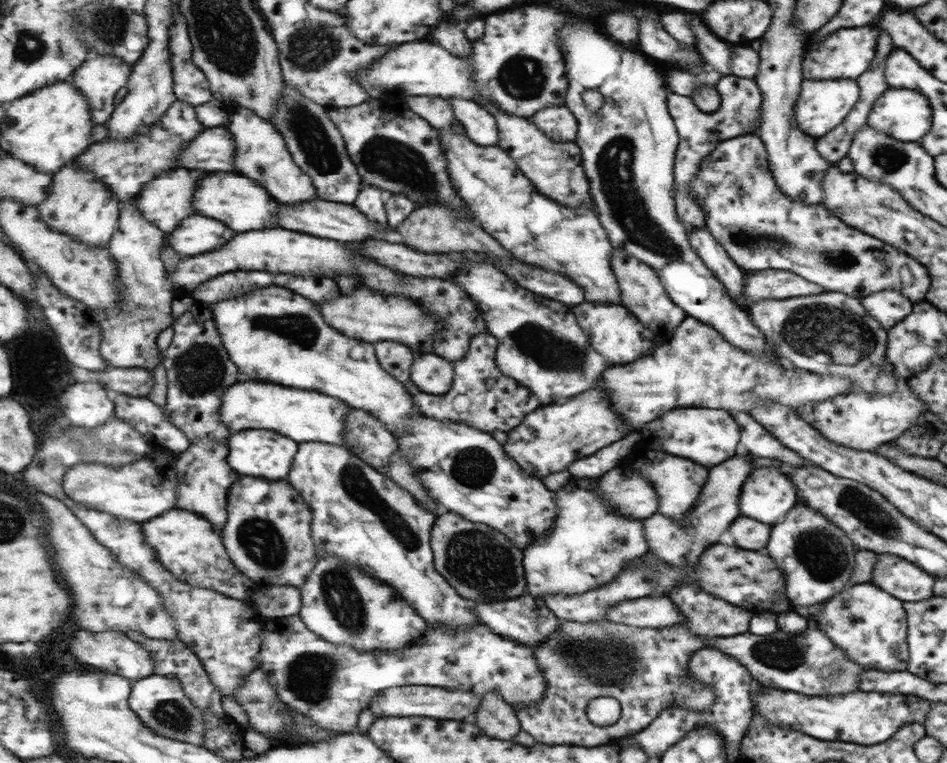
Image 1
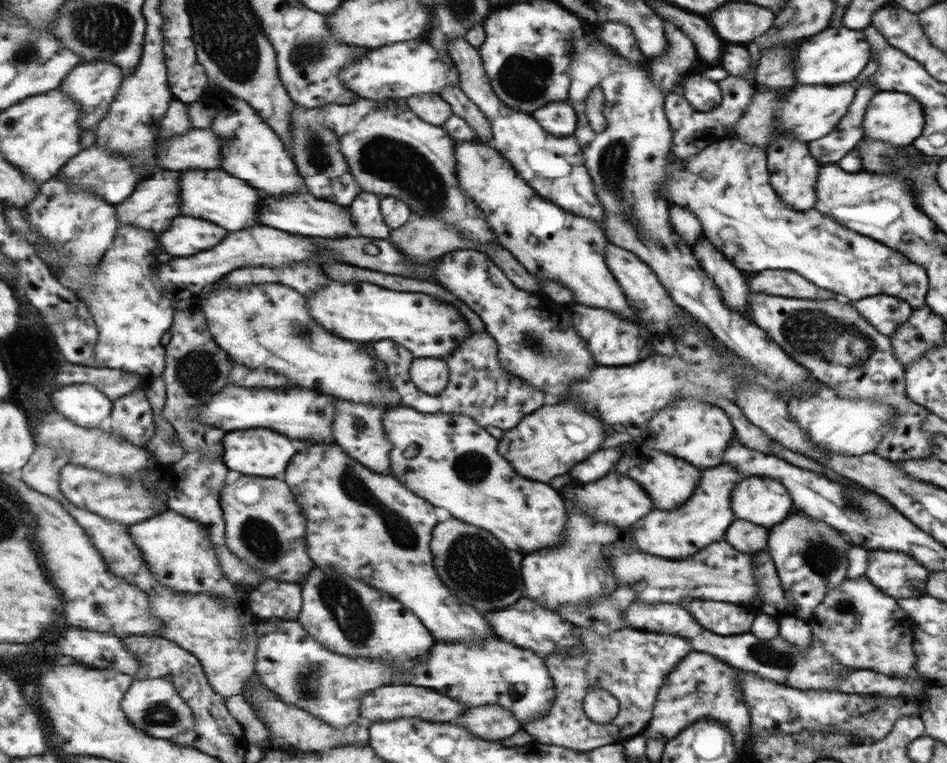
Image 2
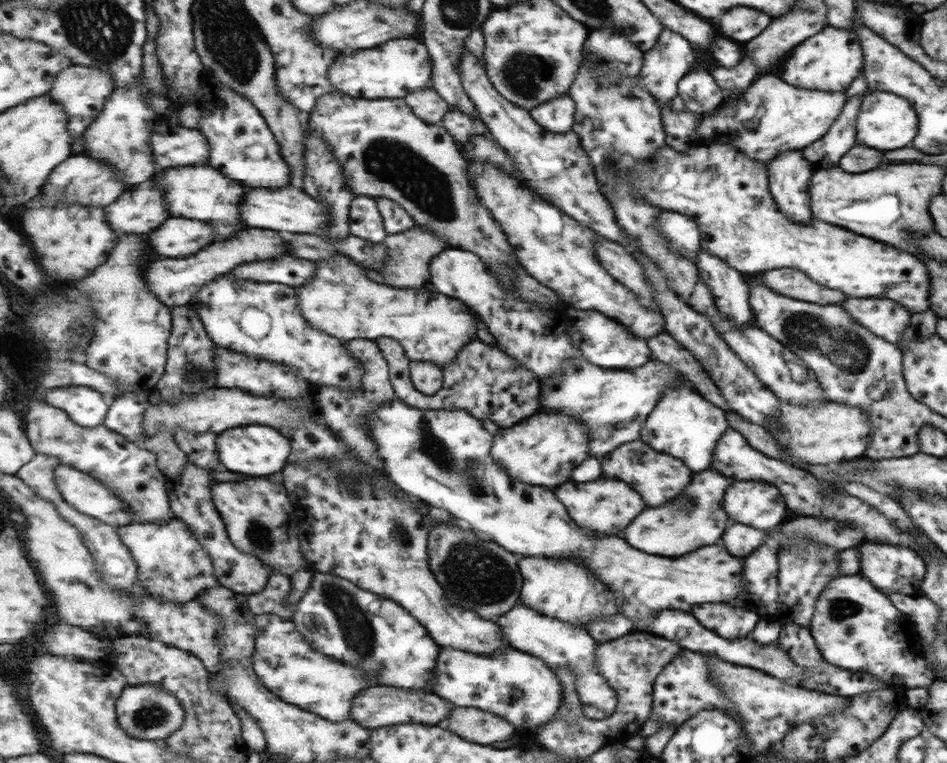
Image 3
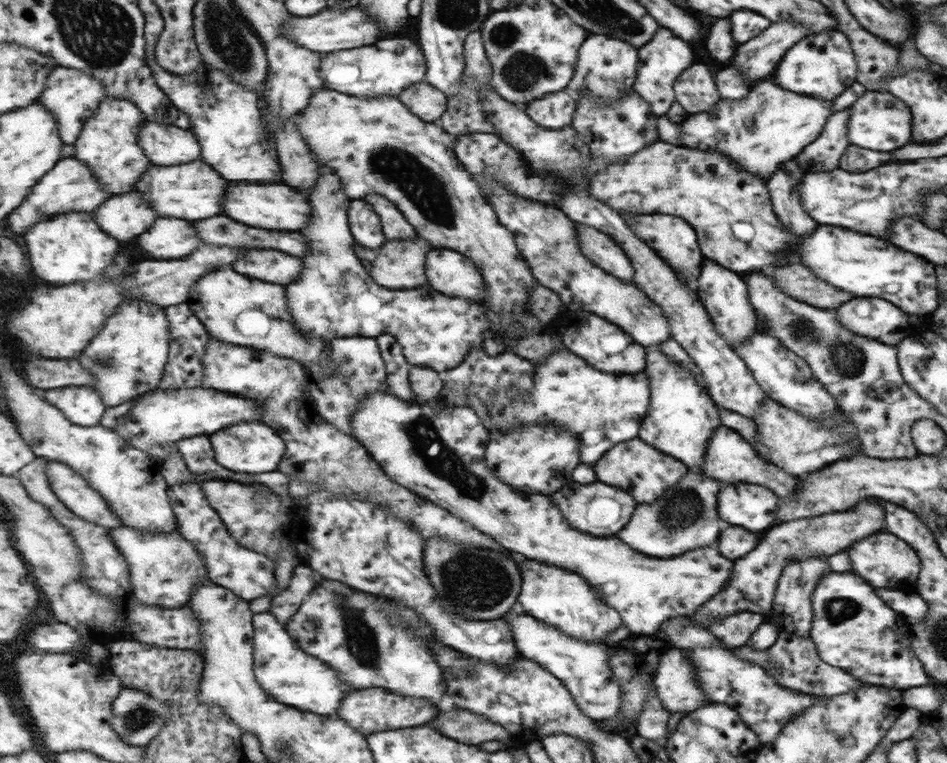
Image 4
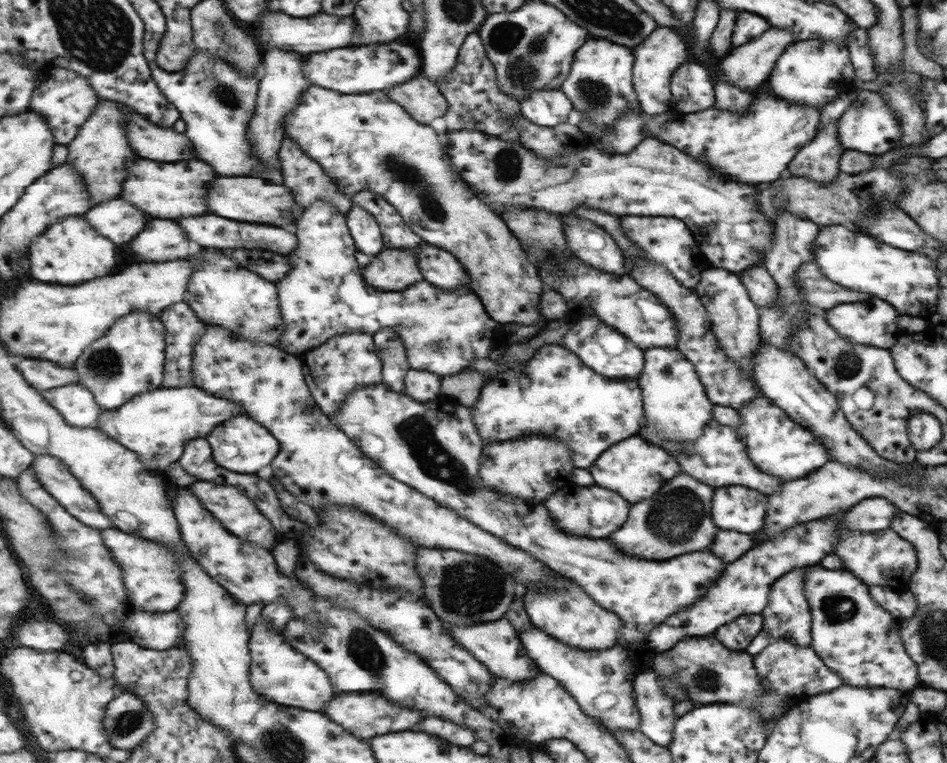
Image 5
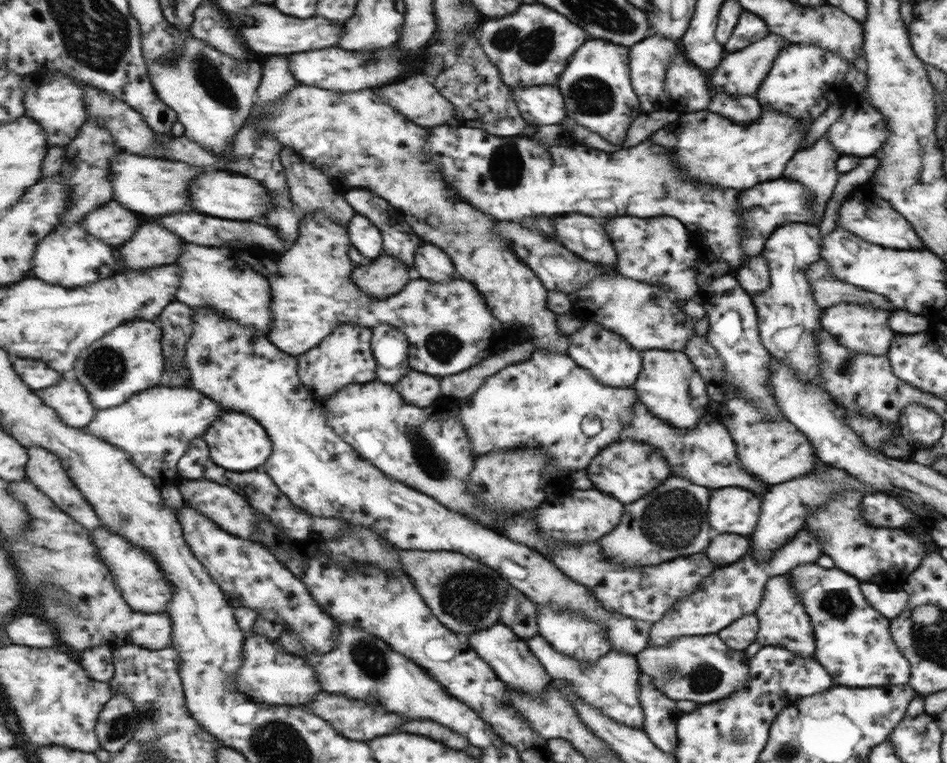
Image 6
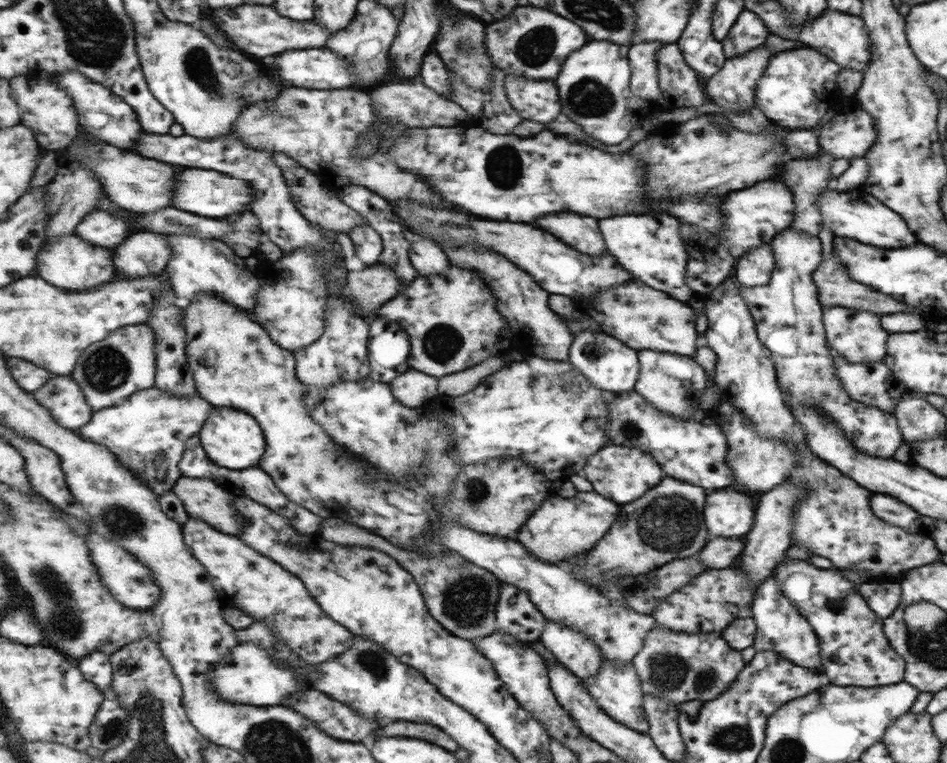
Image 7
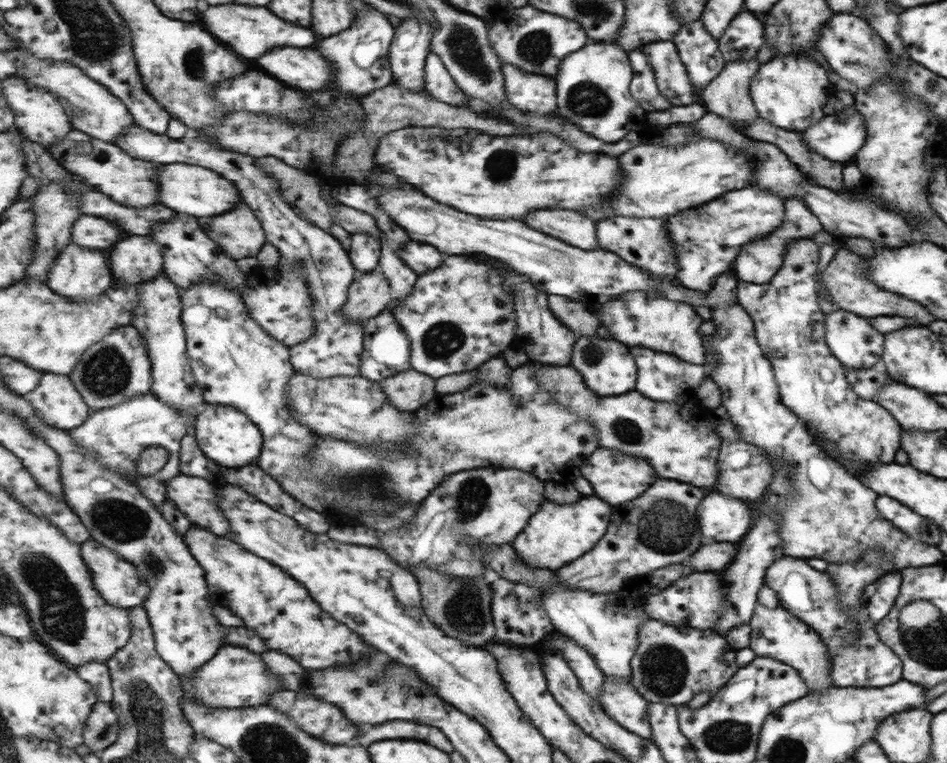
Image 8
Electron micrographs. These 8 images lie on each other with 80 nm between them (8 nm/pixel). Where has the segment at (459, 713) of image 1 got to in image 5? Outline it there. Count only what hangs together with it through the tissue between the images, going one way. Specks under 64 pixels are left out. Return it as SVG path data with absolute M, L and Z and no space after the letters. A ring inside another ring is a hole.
M343 692L337 694L333 700L330 700L324 712L327 716L331 717L331 720L338 721L339 724L343 725L343 728L354 733L355 736L359 736L359 738L371 740L373 736L379 736L379 734L409 730L417 722L423 720L423 714L421 712L415 712L415 710L409 710L409 708L391 704L387 698L383 698L383 696L375 694L375 692L355 692L355 694L349 694L349 696L347 694L349 693Z

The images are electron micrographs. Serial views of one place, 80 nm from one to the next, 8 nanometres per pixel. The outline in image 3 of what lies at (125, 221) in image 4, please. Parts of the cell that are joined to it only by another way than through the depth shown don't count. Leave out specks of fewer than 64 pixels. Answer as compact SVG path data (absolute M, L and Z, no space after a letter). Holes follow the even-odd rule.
M149 180L125 194L127 196L123 196L123 200L117 199L117 202L105 208L109 223L119 236L153 232L153 228L159 228L161 222L171 218L169 210L165 208L165 196L157 182Z

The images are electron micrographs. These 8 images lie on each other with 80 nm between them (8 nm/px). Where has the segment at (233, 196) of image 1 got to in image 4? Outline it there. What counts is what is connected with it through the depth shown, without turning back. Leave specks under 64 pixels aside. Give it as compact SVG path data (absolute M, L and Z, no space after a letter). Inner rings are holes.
M198 160L191 164L179 166L151 166L143 174L143 180L135 184L137 192L143 192L147 200L151 200L153 208L161 216L169 218L185 218L185 220L205 220L221 214L221 196L225 196L229 182L221 174L215 172L205 161Z

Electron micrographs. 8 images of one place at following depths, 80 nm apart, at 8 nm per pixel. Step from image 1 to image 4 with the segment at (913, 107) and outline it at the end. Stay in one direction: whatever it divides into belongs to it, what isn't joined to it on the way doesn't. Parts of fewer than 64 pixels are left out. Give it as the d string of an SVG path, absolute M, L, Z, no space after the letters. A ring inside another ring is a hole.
M868 90L860 94L850 106L846 122L846 139L848 144L877 150L877 152L890 152L911 142L910 109L898 97L885 91Z

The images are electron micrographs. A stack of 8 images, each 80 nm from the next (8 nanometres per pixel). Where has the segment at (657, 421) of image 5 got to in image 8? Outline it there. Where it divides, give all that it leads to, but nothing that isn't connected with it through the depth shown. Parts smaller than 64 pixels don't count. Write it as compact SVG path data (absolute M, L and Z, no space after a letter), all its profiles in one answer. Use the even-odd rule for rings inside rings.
M639 346L629 348L633 354L634 363L637 365L637 383L635 390L643 396L659 402L674 403L682 397L686 390L697 389L703 380L706 368L701 364L689 364L679 360L676 356L663 352L651 351Z

